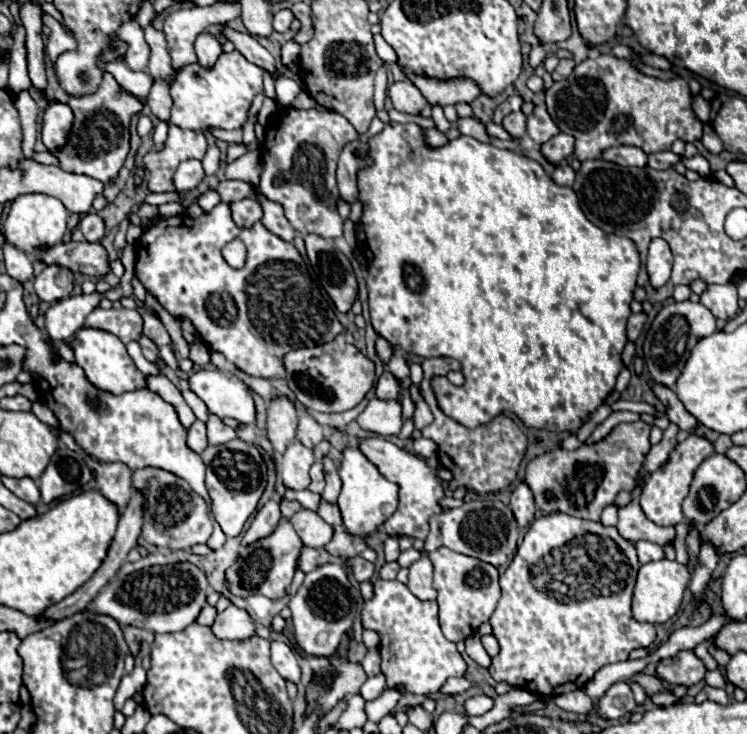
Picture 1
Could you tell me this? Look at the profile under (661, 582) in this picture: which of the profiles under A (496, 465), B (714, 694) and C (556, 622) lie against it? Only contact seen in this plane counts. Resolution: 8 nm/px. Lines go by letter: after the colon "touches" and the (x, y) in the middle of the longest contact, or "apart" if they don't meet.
A: apart
B: apart
C: touches (631, 602)

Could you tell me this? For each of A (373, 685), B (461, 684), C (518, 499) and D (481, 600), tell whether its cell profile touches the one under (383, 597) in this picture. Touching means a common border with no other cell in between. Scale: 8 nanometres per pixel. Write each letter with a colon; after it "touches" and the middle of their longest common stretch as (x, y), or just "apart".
A: touches (385, 679)
B: touches (448, 679)
C: apart
D: touches (439, 624)

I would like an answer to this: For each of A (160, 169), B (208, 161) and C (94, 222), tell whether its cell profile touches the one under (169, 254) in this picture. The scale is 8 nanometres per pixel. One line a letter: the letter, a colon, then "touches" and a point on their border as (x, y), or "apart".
A: apart
B: apart
C: apart

